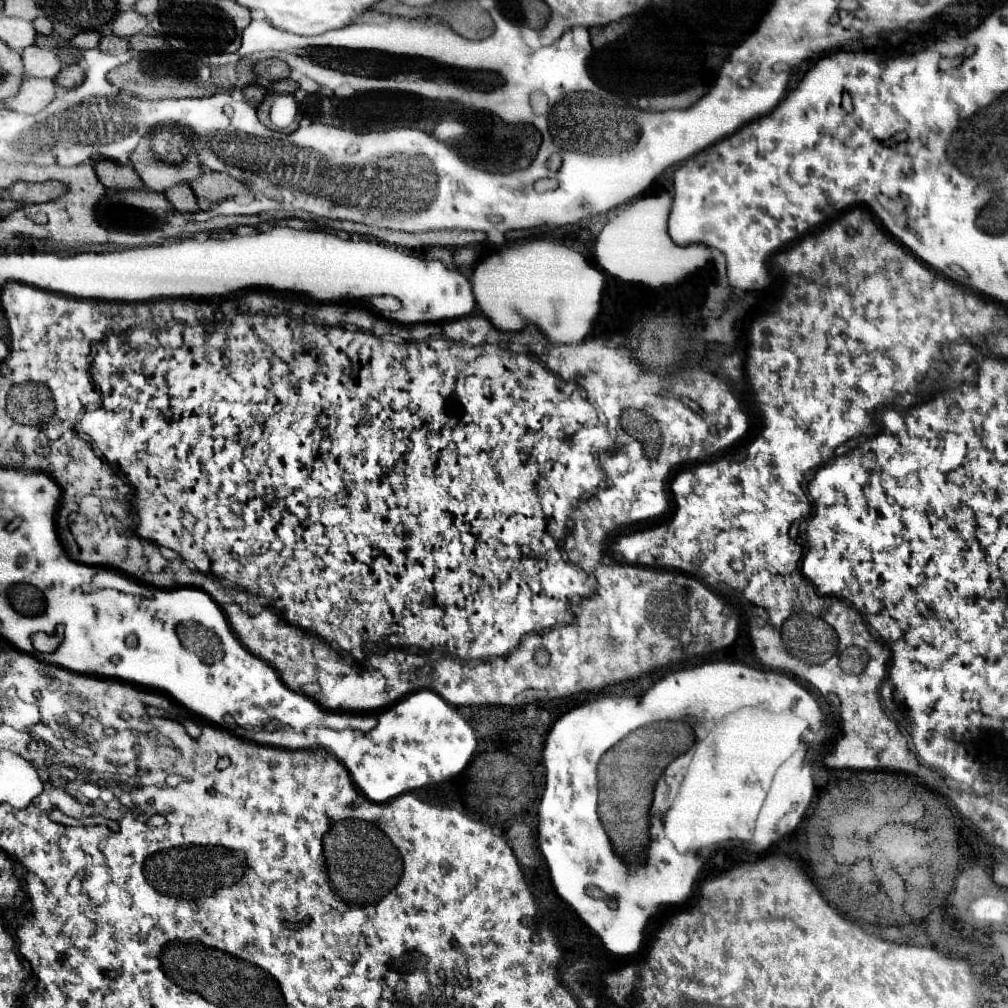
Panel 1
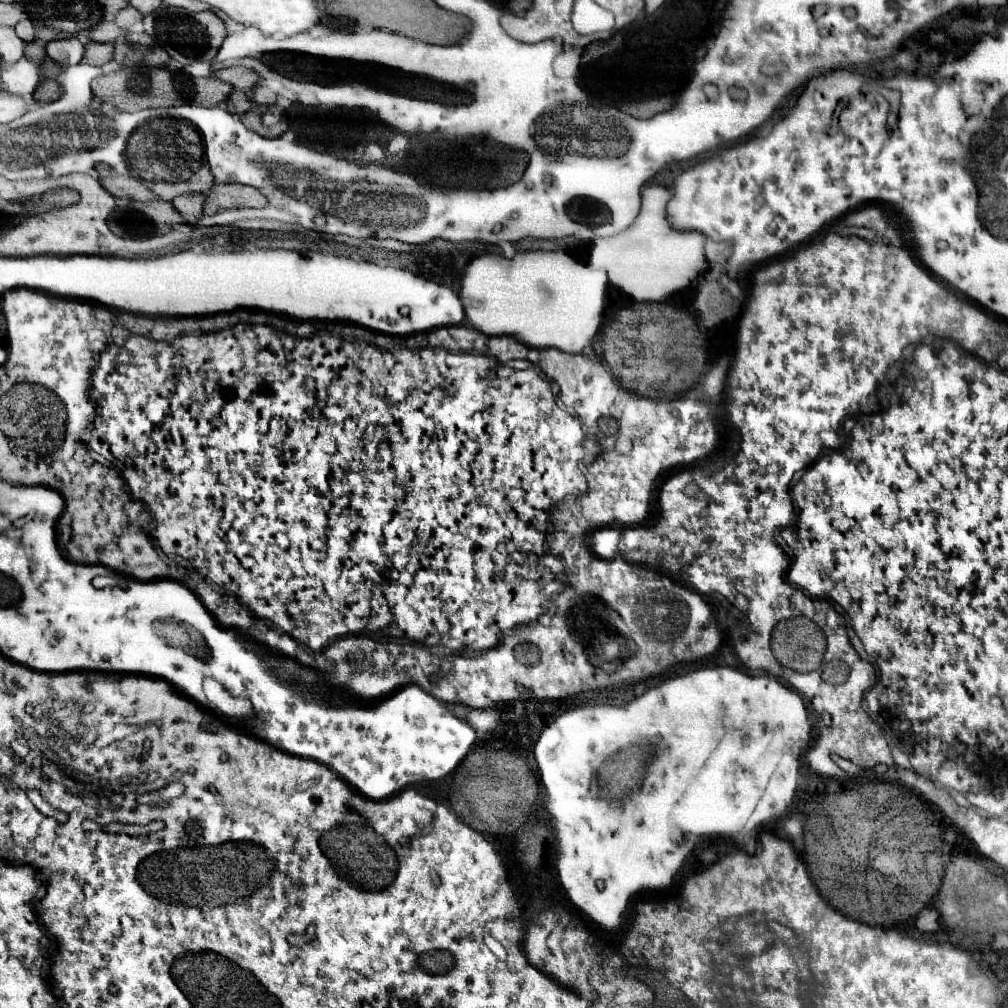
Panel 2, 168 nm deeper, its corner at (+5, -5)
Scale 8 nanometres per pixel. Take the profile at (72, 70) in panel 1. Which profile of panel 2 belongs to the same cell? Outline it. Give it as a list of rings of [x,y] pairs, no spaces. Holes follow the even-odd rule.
[[[45,80],[37,86],[37,90],[33,92],[33,98],[35,102],[41,102],[41,104],[47,104],[47,102],[53,102],[61,96],[61,86],[53,80]]]

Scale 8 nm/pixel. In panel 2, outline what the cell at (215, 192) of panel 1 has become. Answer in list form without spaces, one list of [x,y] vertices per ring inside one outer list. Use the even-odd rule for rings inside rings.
[[[215,184],[207,194],[205,200],[205,210],[203,214],[217,214],[227,208],[265,208],[267,198],[251,186],[241,186],[241,184]]]

